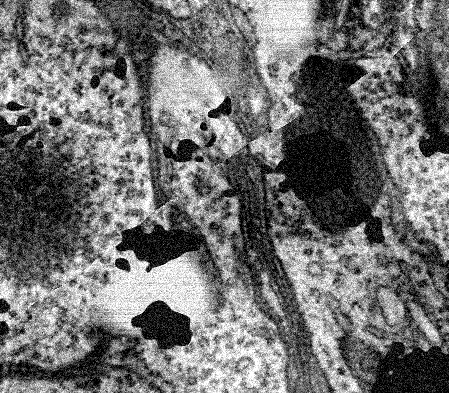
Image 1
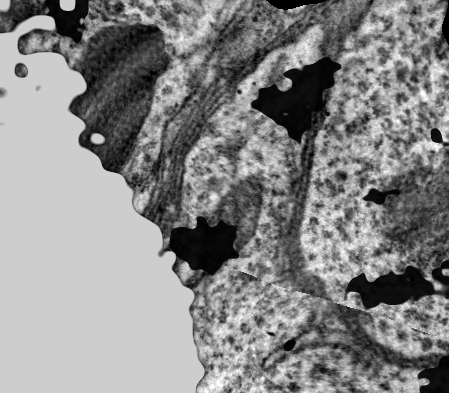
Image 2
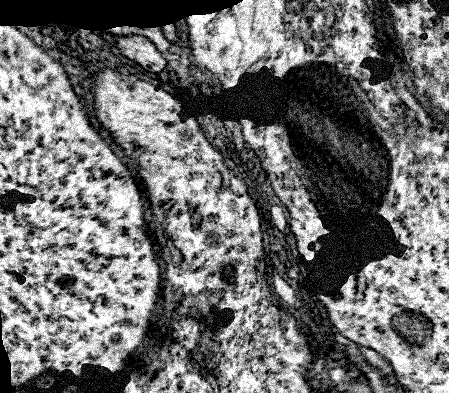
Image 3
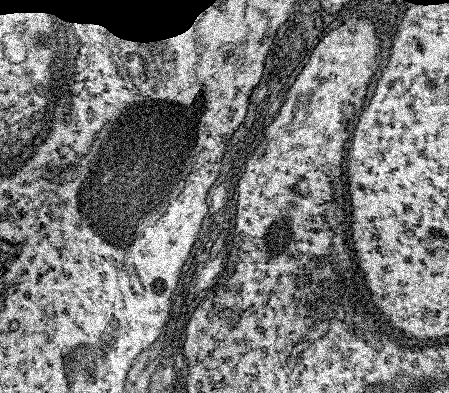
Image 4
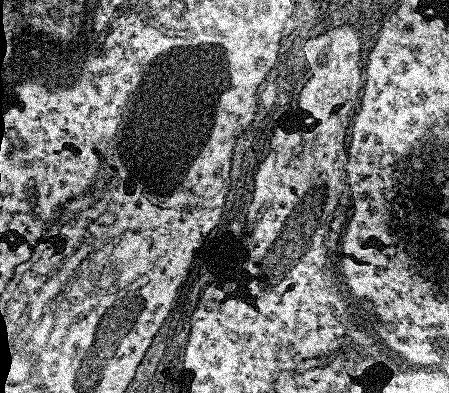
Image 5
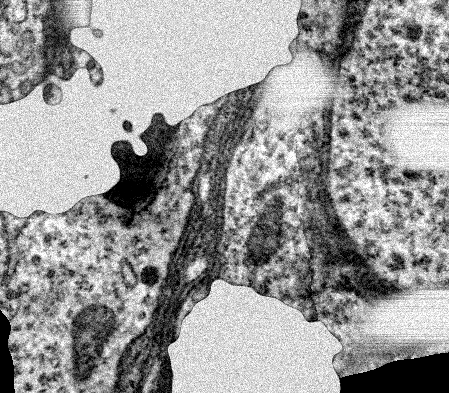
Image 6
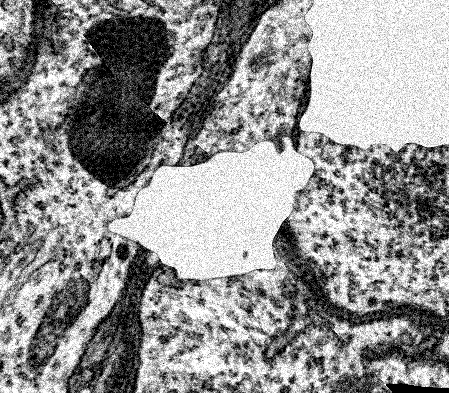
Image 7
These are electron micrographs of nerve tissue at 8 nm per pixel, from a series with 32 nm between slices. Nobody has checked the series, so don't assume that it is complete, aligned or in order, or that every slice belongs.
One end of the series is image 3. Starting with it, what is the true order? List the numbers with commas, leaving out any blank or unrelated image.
3, 4, 6, 7, 2, 1, 5

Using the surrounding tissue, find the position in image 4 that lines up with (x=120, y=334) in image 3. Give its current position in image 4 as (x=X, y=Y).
(x=398, y=293)

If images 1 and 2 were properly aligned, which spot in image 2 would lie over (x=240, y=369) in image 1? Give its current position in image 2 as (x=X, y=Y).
(x=209, y=345)

